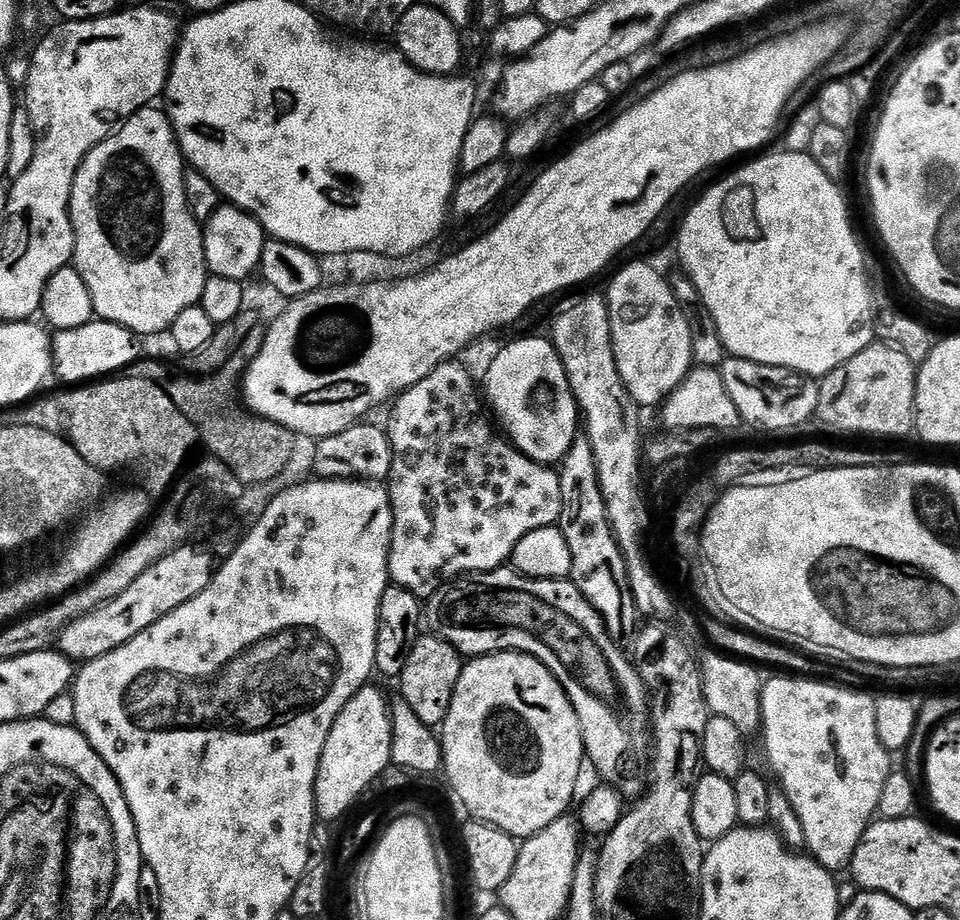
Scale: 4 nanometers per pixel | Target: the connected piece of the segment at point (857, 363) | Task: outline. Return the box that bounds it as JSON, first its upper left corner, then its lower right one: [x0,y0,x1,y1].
[816,342,917,436]

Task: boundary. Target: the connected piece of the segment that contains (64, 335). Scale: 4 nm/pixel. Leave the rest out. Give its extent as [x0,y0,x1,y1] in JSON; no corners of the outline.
[50,318,138,386]

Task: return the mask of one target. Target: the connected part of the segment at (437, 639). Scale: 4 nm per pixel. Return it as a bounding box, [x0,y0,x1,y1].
[398,634,465,726]

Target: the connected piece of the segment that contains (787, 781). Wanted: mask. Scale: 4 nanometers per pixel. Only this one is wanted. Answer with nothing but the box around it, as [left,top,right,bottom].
[761,674,894,874]

